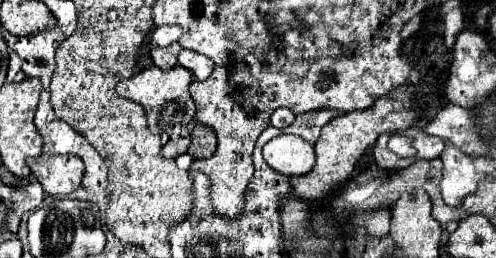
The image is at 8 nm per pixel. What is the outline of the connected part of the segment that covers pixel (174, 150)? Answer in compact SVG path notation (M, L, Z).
M172 137L172 139L162 147L160 155L166 157L166 159L174 159L174 157L186 153L186 151L188 151L188 145L190 145L190 137Z

